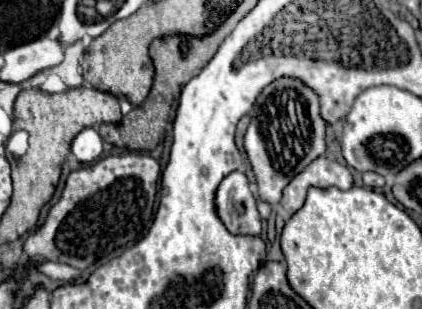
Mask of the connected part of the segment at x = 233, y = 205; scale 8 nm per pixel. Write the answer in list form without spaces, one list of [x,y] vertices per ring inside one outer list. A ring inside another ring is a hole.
[[[230,173],[220,183],[216,193],[216,207],[220,209],[220,219],[228,225],[228,229],[232,229],[232,233],[260,235],[262,219],[244,173]]]

